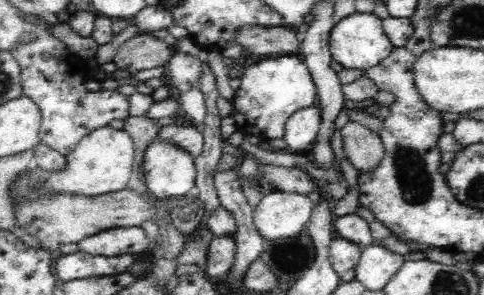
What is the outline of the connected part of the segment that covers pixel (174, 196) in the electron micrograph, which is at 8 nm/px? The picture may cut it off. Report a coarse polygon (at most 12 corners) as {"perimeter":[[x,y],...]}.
{"perimeter":[[166,138],[145,148],[149,192],[181,200],[195,187],[194,157]]}

